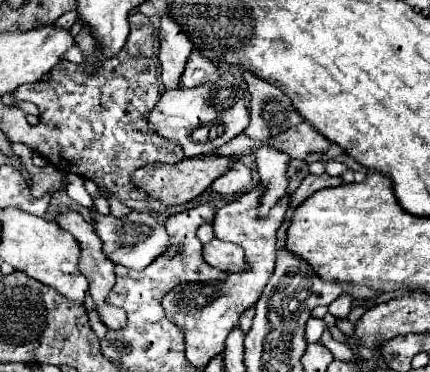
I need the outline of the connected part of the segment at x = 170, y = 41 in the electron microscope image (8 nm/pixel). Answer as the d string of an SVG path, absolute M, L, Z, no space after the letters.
M162 16L160 24L160 64L162 64L162 84L166 90L176 90L180 86L180 78L186 66L186 60L192 52L192 44L188 36L170 20L168 16Z

